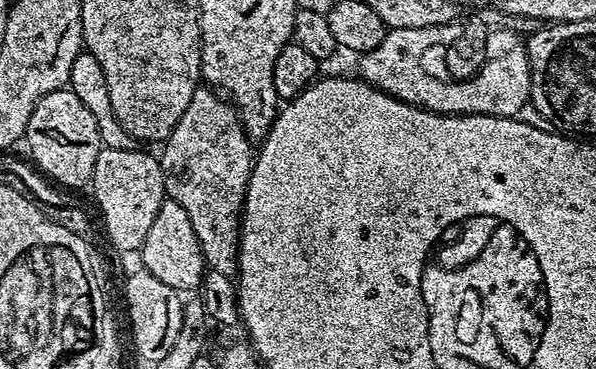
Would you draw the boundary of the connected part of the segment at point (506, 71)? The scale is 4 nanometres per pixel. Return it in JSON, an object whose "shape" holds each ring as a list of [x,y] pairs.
{"shape":[[[457,23],[424,30],[391,28],[384,42],[372,52],[361,53],[357,75],[372,87],[402,100],[405,104],[444,116],[509,116],[517,117],[530,104],[530,63],[523,37],[515,32],[491,32],[482,48],[482,65],[471,76],[457,76],[450,69],[450,55],[458,44]]]}

